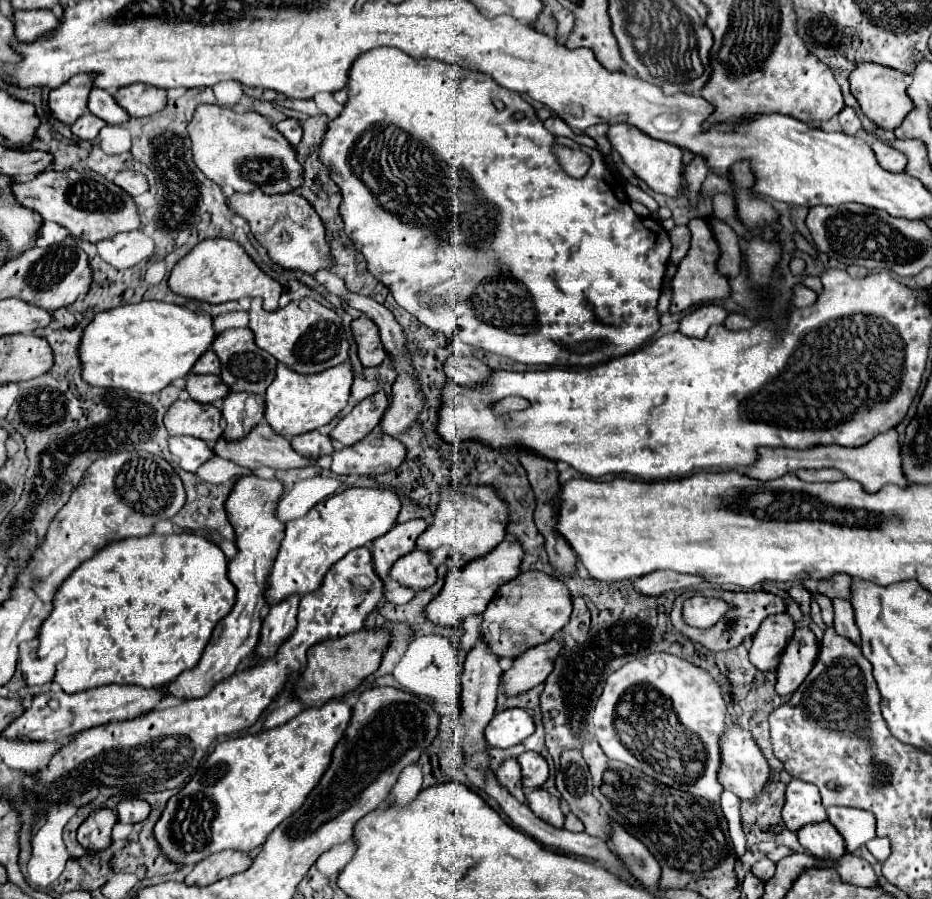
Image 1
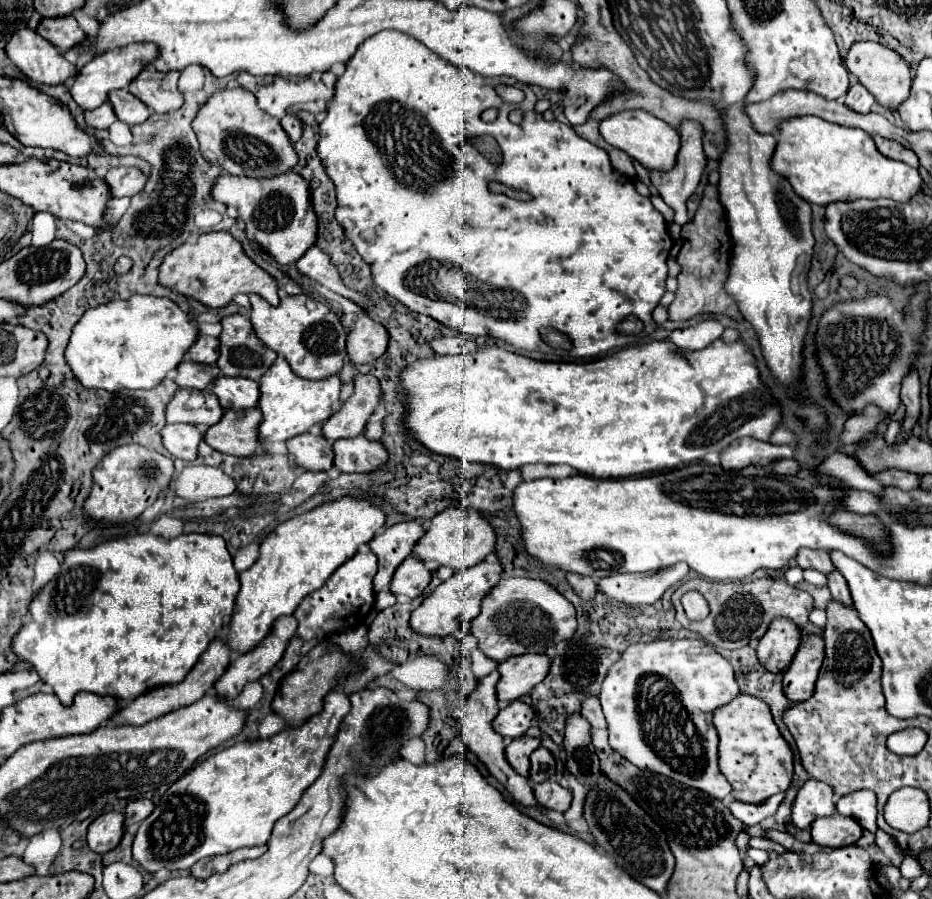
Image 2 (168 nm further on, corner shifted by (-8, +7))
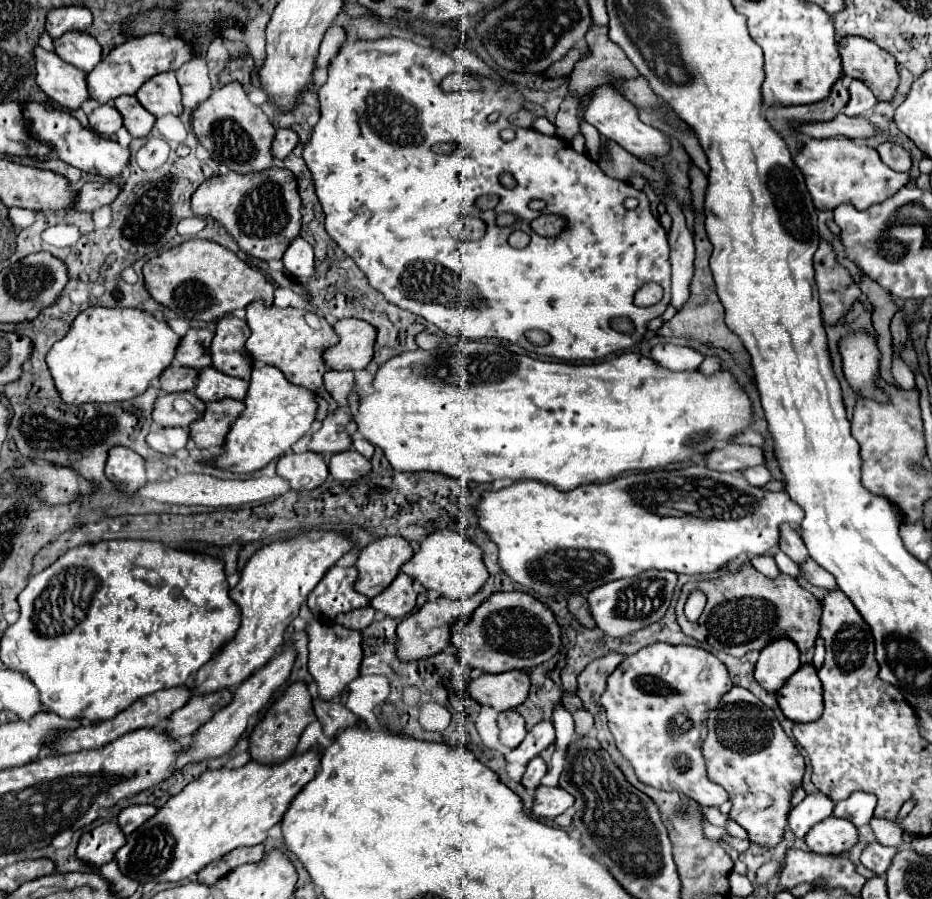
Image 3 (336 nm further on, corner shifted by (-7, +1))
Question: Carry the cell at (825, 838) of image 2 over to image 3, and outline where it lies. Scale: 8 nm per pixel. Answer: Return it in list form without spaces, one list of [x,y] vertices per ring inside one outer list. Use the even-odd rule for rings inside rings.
[[[831,816],[831,818],[815,824],[807,832],[805,842],[811,852],[837,856],[837,854],[849,852],[857,844],[857,828],[849,820]]]

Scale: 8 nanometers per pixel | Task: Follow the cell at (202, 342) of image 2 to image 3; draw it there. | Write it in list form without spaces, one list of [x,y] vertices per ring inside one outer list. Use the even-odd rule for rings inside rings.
[[[191,328],[179,342],[175,360],[181,366],[189,366],[189,368],[197,368],[197,370],[211,366],[211,354],[209,354],[211,340],[213,340],[213,332],[203,330],[203,328],[199,328],[199,330]]]

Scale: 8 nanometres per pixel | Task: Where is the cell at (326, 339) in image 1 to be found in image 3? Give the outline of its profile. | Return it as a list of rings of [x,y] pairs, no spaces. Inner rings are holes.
[[[259,300],[251,302],[247,306],[247,324],[251,328],[251,336],[245,342],[245,348],[253,360],[279,368],[291,384],[309,388],[319,396],[327,396],[327,390],[323,386],[323,374],[329,372],[329,368],[323,360],[323,350],[335,346],[337,334],[323,316],[317,318],[319,320],[317,326],[311,326],[307,322],[307,316],[309,310],[277,308],[277,306],[267,308]]]

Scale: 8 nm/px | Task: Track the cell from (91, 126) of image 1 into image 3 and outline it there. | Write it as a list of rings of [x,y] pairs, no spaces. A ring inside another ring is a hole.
[[[103,104],[89,114],[89,126],[99,134],[113,136],[123,126],[123,118],[111,104]]]

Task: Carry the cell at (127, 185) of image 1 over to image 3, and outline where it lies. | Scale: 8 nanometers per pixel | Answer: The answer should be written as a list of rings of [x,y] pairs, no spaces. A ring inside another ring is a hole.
[[[87,182],[79,188],[79,198],[75,202],[75,210],[93,212],[105,204],[111,204],[121,192],[119,184],[113,182]]]

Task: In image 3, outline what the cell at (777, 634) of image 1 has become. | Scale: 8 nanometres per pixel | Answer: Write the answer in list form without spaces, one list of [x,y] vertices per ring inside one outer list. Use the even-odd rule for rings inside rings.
[[[787,638],[769,642],[755,666],[755,680],[769,692],[779,690],[785,680],[799,670],[799,650]]]

